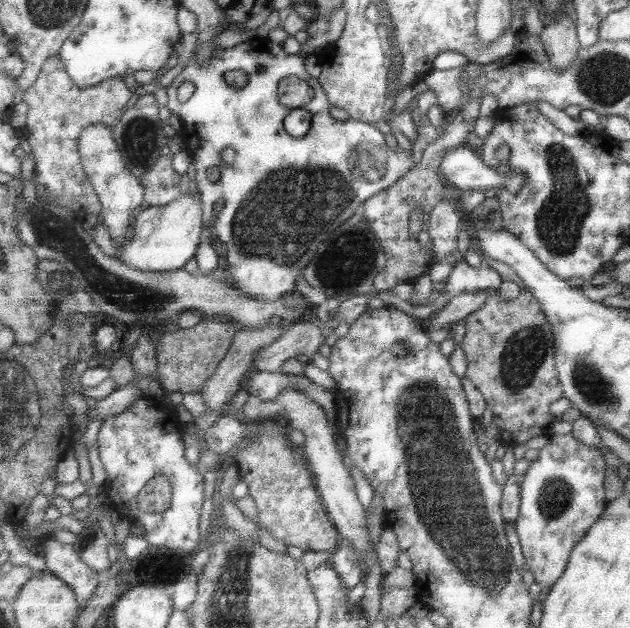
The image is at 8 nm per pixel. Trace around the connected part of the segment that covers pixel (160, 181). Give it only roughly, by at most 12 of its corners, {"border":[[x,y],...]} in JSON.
{"border":[[164,154],[141,182],[145,206],[162,207],[183,196],[173,156]]}

